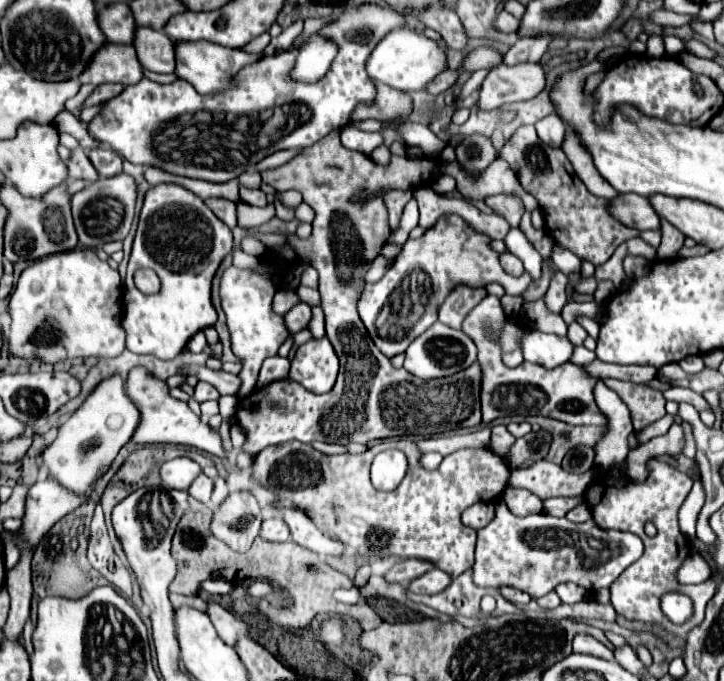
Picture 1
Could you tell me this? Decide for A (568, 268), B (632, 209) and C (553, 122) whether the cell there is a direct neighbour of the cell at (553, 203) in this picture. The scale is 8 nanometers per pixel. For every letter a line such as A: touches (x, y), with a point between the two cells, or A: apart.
A: touches (568, 250)
B: touches (621, 220)
C: touches (543, 139)

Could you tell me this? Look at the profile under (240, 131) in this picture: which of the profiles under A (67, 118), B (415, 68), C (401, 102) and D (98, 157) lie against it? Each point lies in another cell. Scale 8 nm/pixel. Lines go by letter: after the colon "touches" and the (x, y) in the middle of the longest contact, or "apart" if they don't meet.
A: touches (93, 137)
B: touches (372, 50)
C: touches (368, 104)
D: touches (113, 150)

